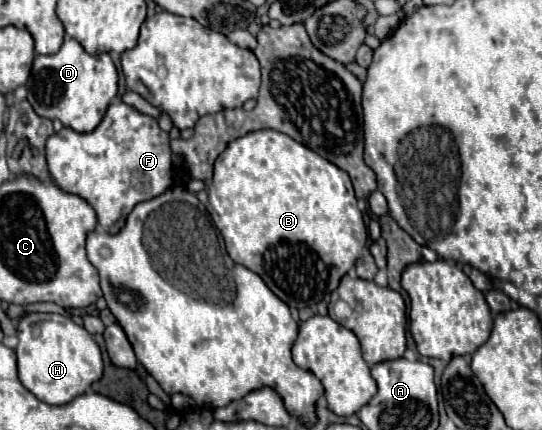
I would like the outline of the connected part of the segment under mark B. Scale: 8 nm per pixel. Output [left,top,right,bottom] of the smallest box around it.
[207,129,368,309]

